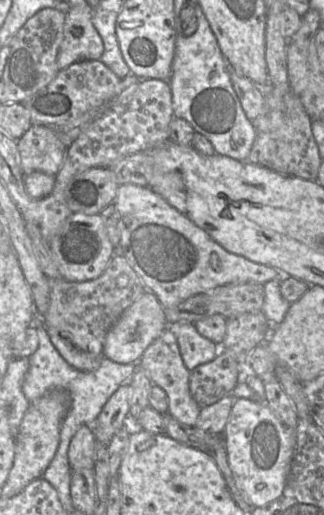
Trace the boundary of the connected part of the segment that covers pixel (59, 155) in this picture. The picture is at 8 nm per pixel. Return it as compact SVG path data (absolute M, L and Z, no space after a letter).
M37 124L17 141L17 146L24 175L38 171L56 176L67 151L54 128Z

